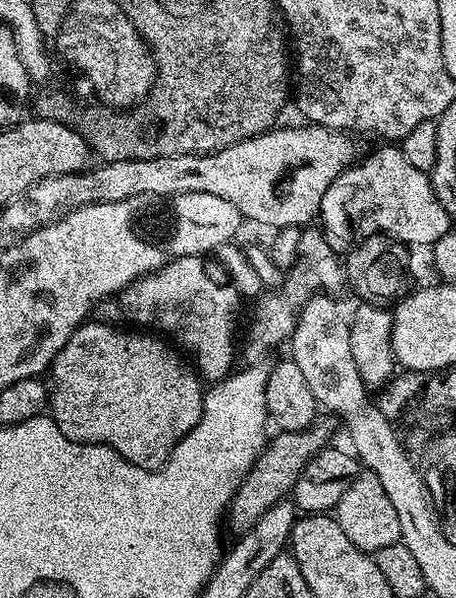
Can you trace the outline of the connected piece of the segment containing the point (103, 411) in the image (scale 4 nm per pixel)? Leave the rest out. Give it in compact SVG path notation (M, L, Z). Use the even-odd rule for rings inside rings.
M87 322L76 329L72 338L68 338L68 342L60 350L60 354L56 354L54 363L48 369L48 412L56 426L60 426L60 434L81 444L108 446L132 466L140 466L149 472L163 468L174 447L200 422L204 399L204 384L199 373L185 359L182 361L177 356L179 353L165 339L153 335L147 334L140 338L140 330L127 330L120 334L120 326ZM128 338L136 340L132 348L138 346L136 350L132 350L132 356L61 356L64 351L70 350L110 352L108 346L128 346L124 344Z

